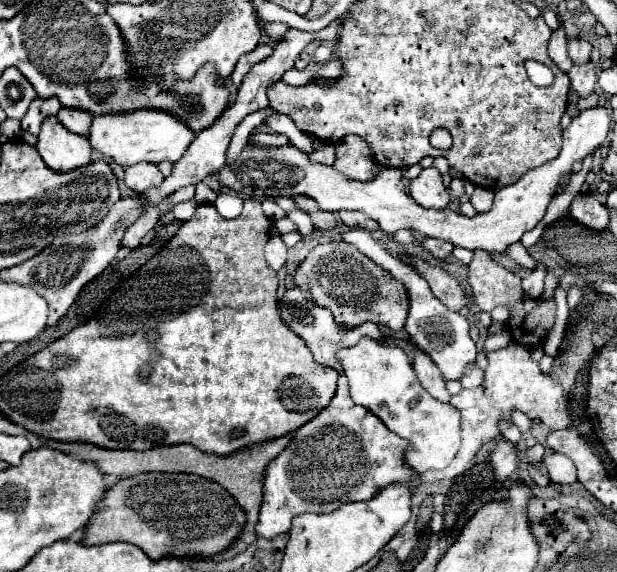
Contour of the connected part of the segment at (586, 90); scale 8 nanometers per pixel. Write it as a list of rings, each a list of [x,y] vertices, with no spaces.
[[[585,63],[585,65],[579,65],[579,67],[573,65],[567,75],[571,79],[571,87],[581,97],[587,97],[593,92],[594,85],[597,83],[597,71],[595,71],[593,63]]]

